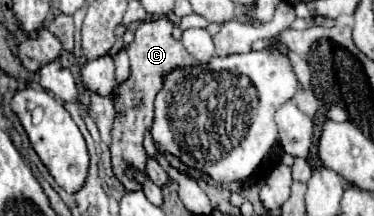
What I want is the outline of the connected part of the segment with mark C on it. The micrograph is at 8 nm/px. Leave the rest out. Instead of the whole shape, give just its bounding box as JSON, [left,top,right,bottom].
[110,18,194,190]

